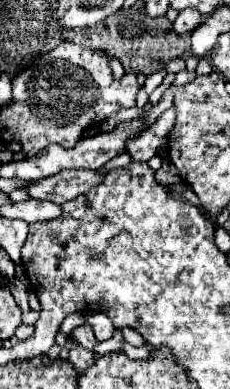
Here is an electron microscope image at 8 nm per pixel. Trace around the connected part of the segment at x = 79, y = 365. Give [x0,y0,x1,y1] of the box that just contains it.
[68,341,94,373]

